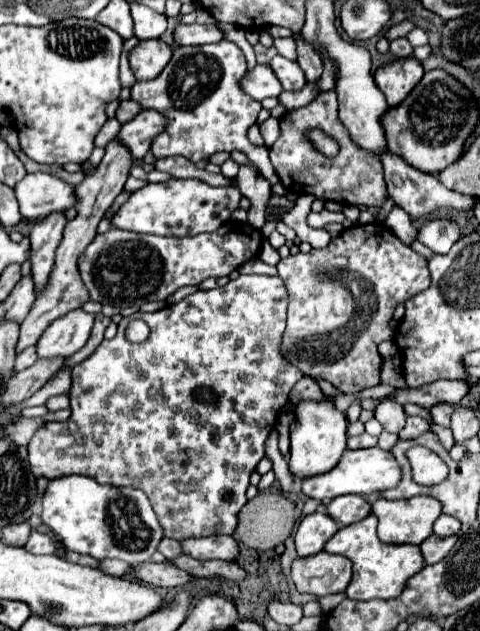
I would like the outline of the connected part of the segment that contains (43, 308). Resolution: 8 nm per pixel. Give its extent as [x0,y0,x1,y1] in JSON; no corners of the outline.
[17,139,133,353]

